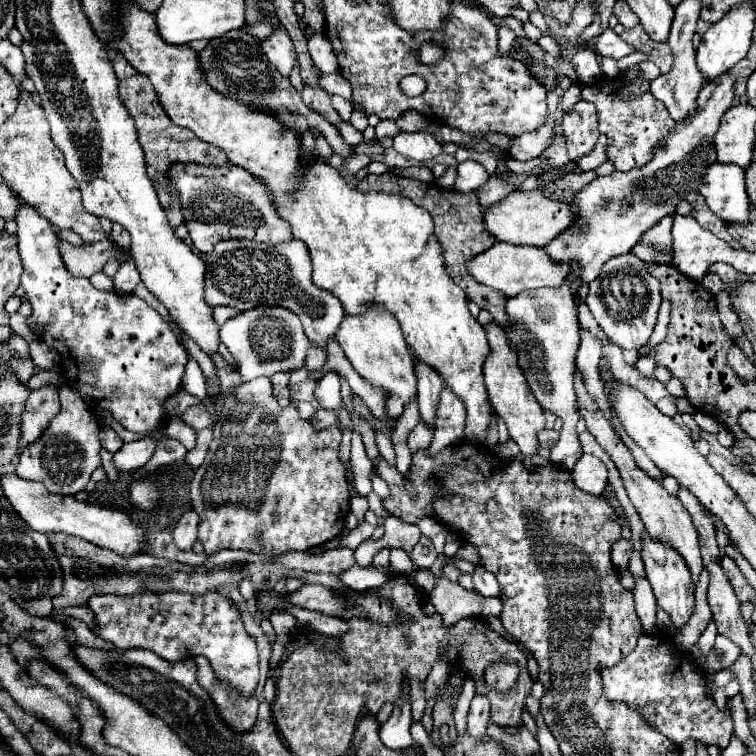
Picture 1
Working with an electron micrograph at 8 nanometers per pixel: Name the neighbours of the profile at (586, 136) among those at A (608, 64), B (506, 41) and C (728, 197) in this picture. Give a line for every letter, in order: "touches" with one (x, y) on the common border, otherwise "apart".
A: apart
B: apart
C: apart

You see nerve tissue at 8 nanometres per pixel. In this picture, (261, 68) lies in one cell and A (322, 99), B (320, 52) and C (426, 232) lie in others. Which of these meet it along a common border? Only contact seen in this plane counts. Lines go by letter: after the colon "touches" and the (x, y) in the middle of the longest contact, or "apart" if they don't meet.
A: touches (316, 111)
B: apart
C: touches (241, 100)

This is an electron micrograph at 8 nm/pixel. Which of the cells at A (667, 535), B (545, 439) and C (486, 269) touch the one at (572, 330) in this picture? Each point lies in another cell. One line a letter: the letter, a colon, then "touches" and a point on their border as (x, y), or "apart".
A: touches (576, 397)
B: touches (557, 440)
C: touches (538, 287)

